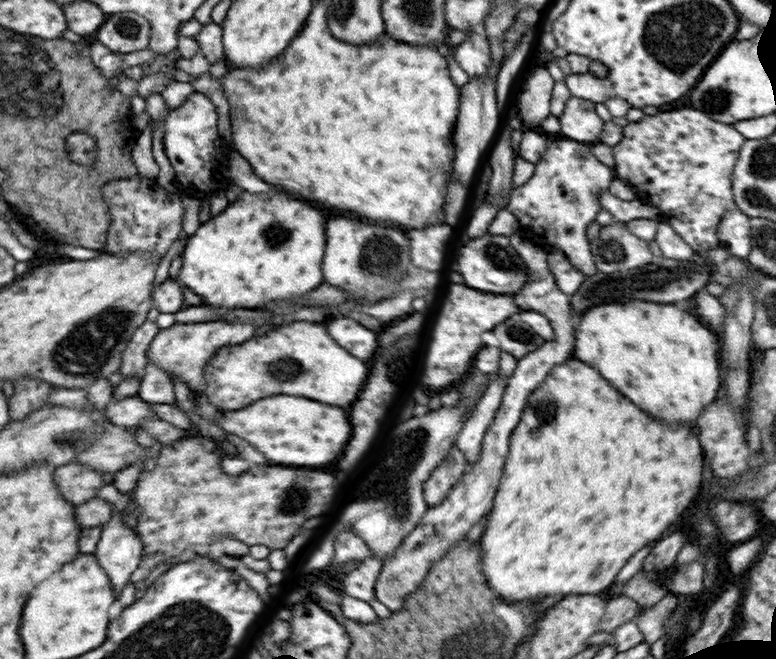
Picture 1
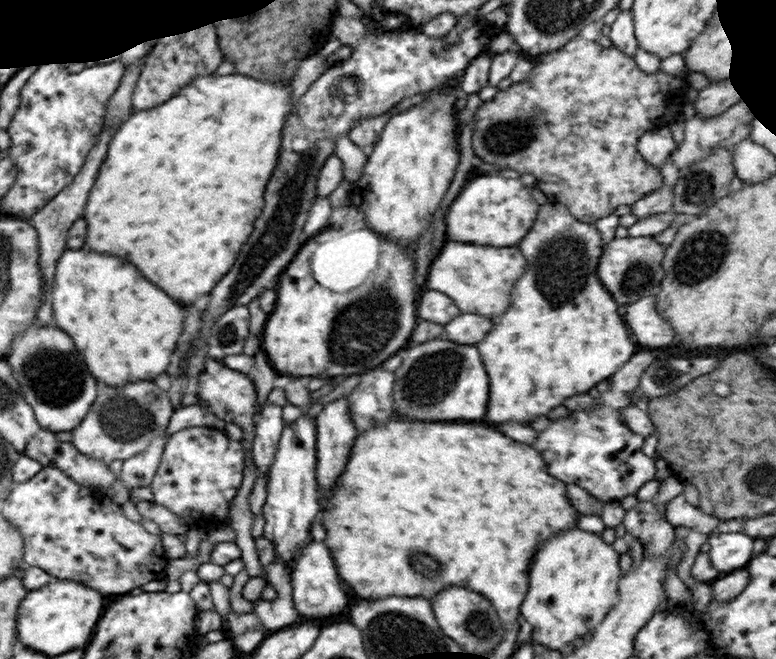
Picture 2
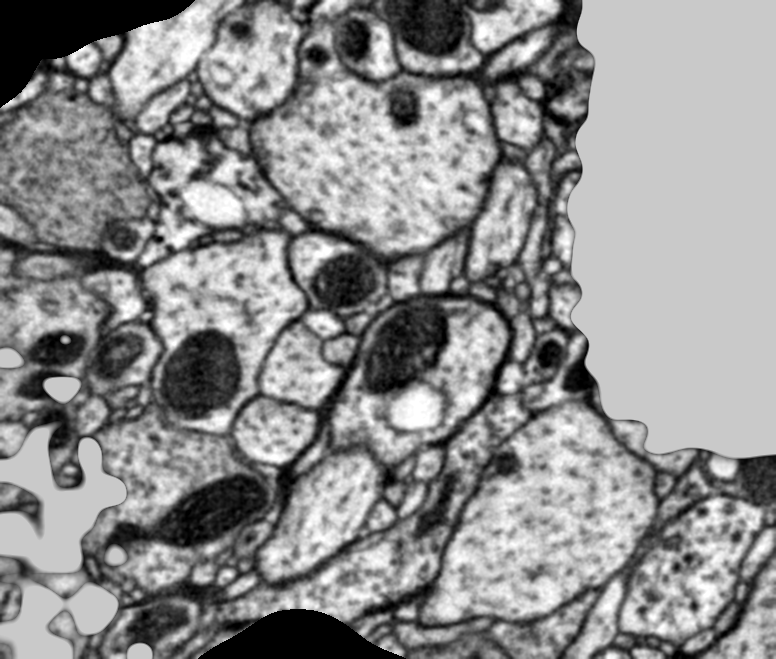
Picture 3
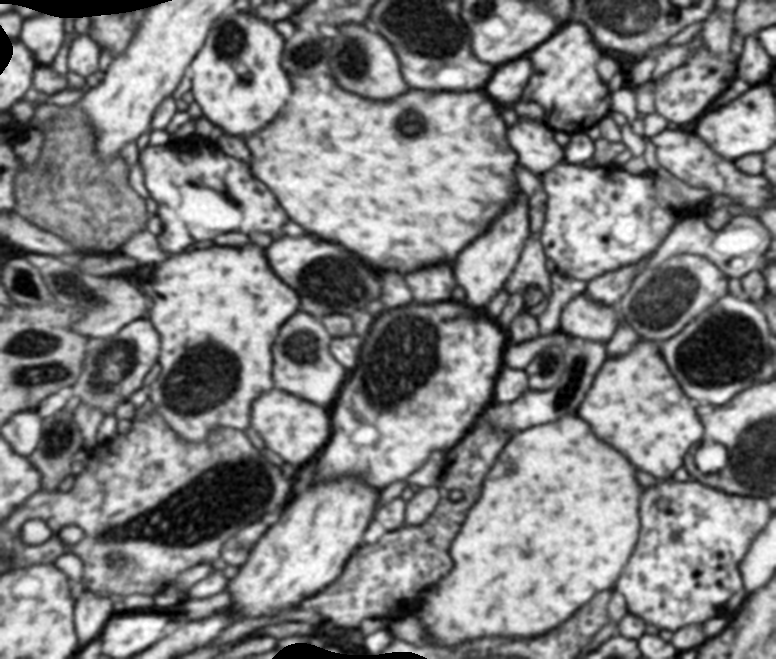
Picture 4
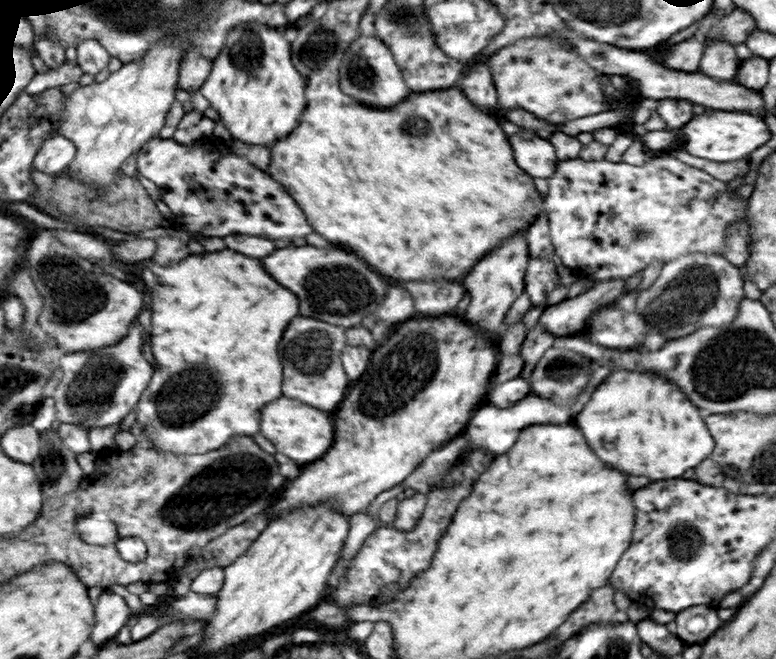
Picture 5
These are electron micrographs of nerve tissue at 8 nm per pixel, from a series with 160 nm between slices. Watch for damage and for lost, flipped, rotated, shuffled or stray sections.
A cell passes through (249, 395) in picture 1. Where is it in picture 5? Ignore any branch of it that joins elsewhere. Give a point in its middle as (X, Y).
(314, 372)

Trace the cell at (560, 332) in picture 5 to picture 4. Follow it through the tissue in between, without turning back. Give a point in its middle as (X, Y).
(610, 287)

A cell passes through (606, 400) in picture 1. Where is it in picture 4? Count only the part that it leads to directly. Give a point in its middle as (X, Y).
(561, 514)

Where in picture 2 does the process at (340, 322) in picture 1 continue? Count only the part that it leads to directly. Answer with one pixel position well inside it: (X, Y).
(431, 307)

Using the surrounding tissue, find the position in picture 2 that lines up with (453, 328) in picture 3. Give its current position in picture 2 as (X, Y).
(324, 342)

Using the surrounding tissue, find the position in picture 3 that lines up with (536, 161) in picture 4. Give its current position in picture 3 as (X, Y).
(532, 156)

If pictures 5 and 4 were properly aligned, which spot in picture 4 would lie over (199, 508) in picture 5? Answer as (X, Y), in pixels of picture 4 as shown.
(194, 514)

